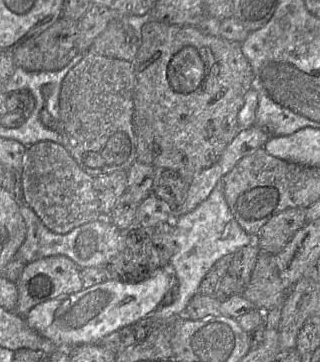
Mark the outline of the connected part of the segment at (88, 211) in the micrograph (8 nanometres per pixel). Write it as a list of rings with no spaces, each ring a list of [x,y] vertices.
[[[45,140],[27,146],[21,175],[22,202],[30,206],[54,233],[67,234],[78,226],[105,218],[101,214],[93,177],[77,164],[61,143]]]

